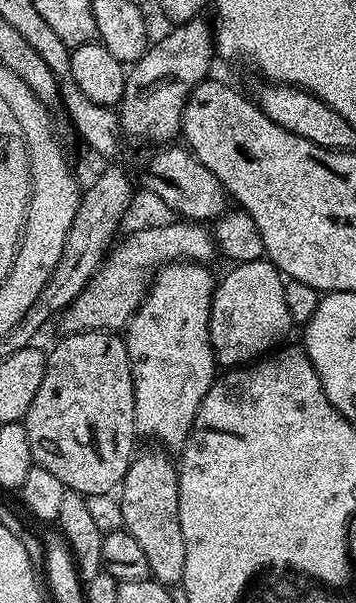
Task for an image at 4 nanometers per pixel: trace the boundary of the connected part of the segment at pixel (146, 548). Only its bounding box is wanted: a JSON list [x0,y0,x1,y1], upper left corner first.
[119,451,187,586]

